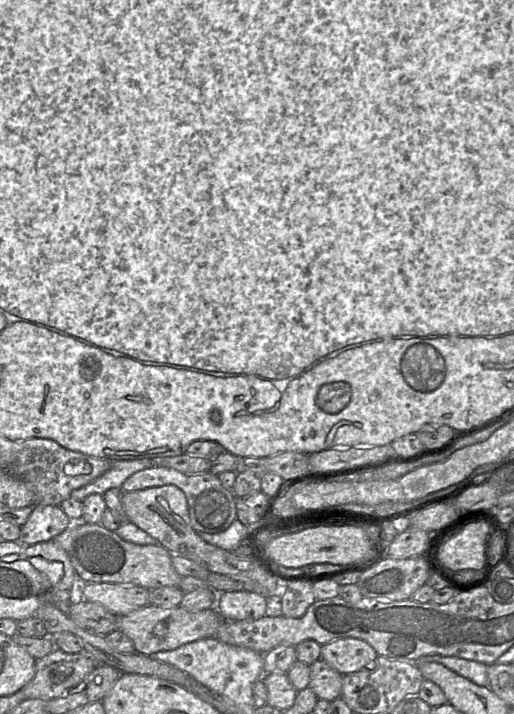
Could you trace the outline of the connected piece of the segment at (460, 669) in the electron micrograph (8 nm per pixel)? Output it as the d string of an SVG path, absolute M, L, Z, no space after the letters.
M426 655L413 663L418 667L427 662L439 663L458 675L470 680L481 687L489 687L488 666L477 661L461 659L451 656Z

